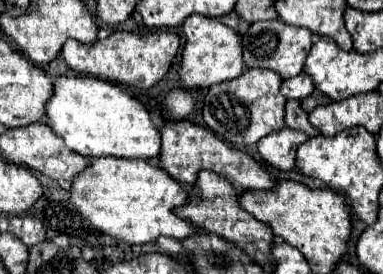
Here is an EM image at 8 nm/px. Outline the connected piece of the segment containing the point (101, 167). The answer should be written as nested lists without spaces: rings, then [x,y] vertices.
[[[116,157],[92,159],[90,165],[74,179],[70,191],[70,203],[90,219],[96,229],[132,245],[154,243],[160,235],[180,241],[190,237],[194,233],[194,225],[174,213],[174,209],[186,205],[188,199],[190,193],[162,167],[140,159]]]

